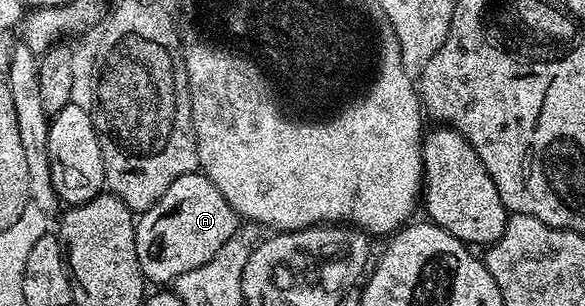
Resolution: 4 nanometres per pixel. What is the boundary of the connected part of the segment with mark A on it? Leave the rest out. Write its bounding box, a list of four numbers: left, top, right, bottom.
[134,173,240,285]

